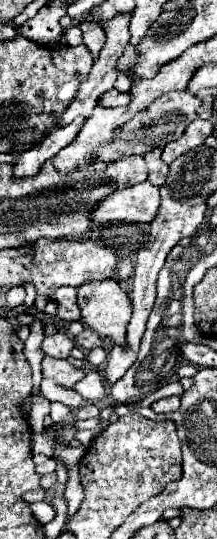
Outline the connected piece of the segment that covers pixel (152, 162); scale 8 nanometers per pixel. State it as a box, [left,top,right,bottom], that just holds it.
[145,148,169,186]

